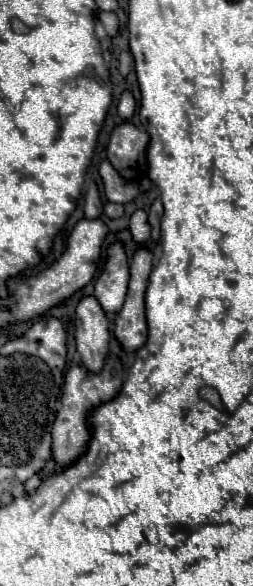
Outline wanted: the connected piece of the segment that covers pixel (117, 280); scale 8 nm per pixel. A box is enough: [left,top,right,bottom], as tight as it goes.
[94,244,128,314]

